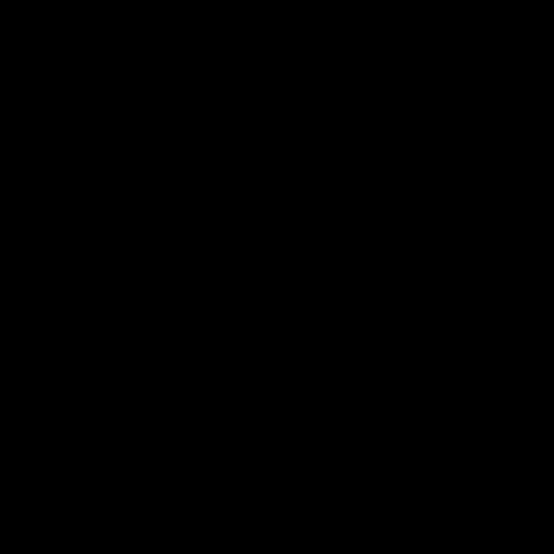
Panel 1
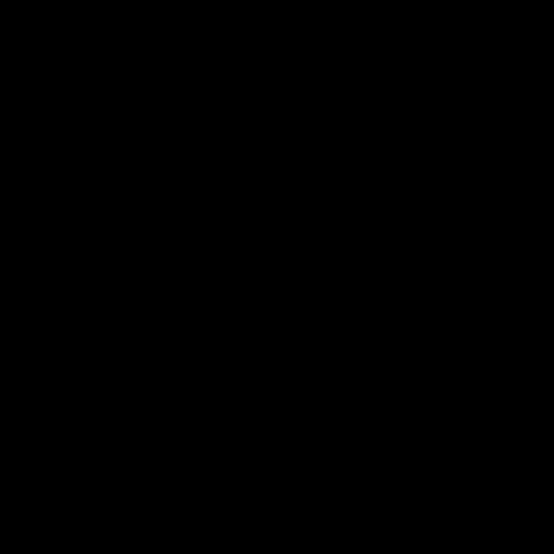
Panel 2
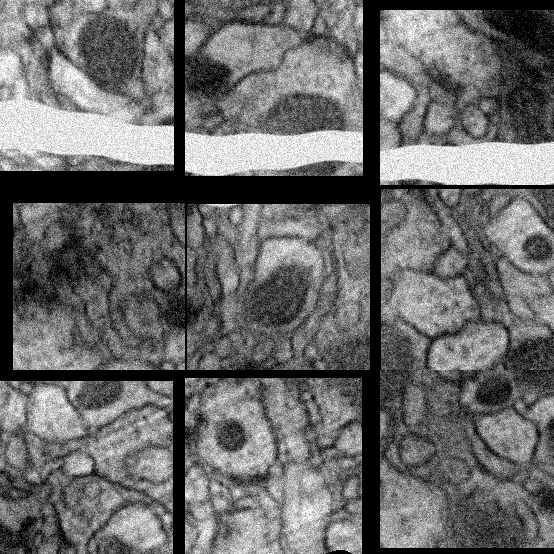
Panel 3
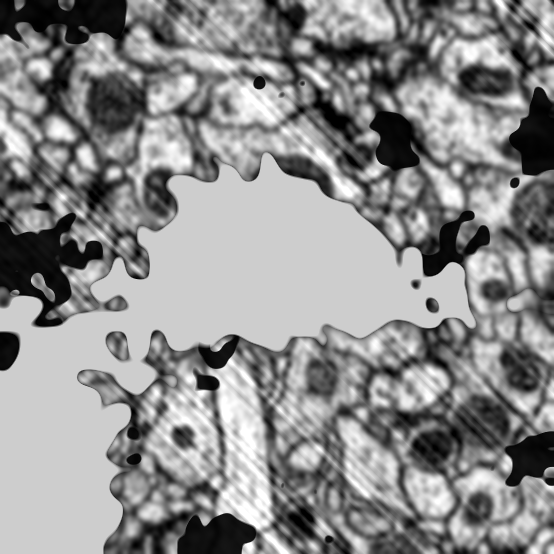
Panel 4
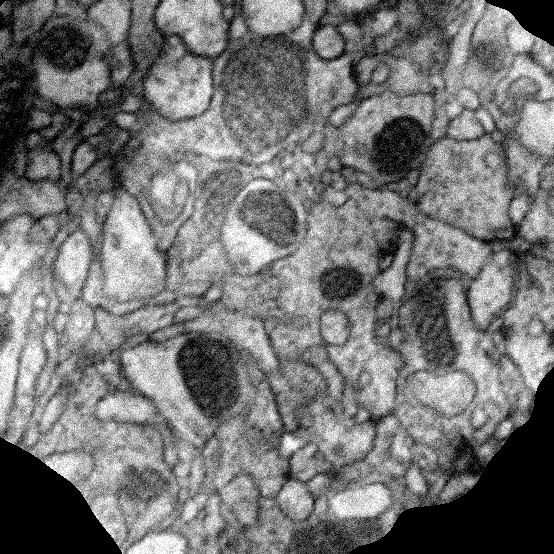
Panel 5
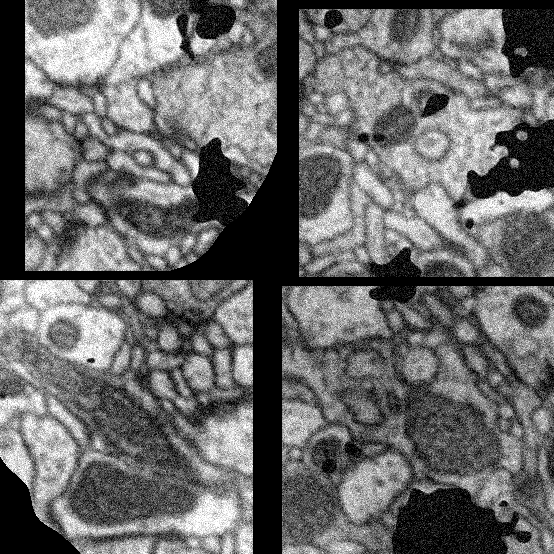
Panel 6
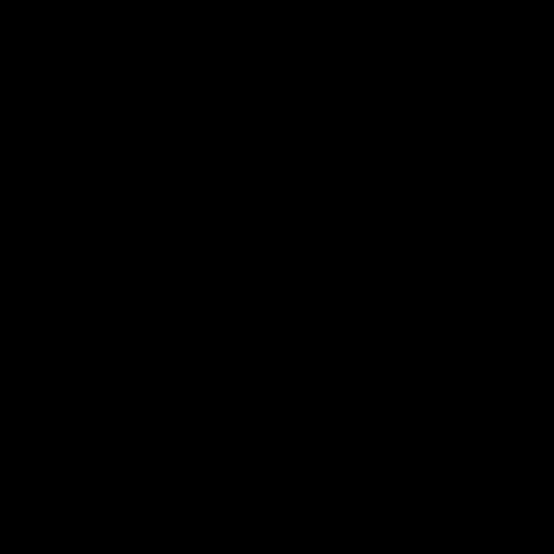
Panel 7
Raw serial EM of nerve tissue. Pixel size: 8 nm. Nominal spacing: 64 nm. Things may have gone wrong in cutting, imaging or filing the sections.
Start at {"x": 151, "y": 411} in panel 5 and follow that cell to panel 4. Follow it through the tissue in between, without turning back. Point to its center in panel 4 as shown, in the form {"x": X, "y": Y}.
{"x": 172, "y": 94}

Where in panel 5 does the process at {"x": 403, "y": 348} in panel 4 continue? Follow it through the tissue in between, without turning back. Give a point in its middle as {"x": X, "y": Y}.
{"x": 178, "y": 83}

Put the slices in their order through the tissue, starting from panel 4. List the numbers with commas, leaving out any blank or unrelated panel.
4, 3, 6, 5

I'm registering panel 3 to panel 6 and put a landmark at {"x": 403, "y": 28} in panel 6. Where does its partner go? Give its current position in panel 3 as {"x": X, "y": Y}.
{"x": 105, "y": 386}

